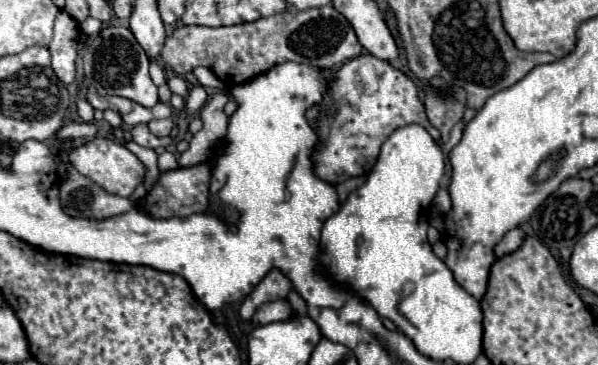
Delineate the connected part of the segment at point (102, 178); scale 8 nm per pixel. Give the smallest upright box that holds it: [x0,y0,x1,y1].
[69,137,145,197]

